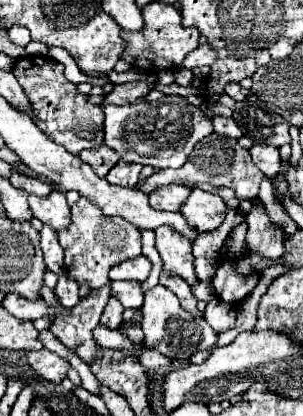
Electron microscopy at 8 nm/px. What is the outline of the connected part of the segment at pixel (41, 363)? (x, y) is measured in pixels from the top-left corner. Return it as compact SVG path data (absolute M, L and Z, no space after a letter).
M42 348L38 352L28 352L26 358L28 358L30 366L34 368L34 372L38 376L42 376L42 378L46 378L50 382L56 382L56 384L66 378L66 372L70 368L70 362L68 360L60 358L58 354L50 352L46 348Z

